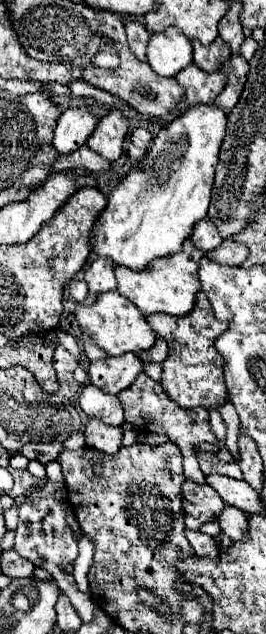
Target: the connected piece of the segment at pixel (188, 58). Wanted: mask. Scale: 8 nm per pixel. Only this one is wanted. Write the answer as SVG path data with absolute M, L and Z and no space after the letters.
M169 27L163 33L151 35L147 59L157 75L175 77L181 69L193 63L193 47L177 27Z

